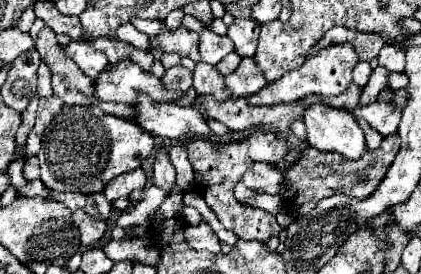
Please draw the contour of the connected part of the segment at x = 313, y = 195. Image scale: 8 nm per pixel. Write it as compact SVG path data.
M397 133L383 137L383 143L381 143L379 149L365 153L357 161L349 161L343 155L337 155L337 153L325 153L325 151L317 151L313 147L307 147L303 151L301 159L285 173L287 187L297 189L297 197L291 205L293 217L299 217L299 215L305 213L303 205L319 203L321 199L337 195L337 193L345 193L345 195L351 195L351 197L357 197L357 199L365 199L381 183L381 179L385 177L387 169L391 167L393 159L395 159L397 151L399 151L399 135Z

